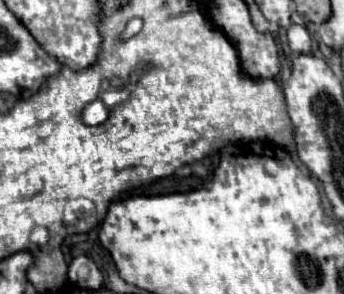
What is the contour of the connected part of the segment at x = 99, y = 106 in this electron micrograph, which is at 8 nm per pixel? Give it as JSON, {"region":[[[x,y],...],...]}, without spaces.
{"region":[[[97,99],[83,109],[81,119],[83,119],[83,123],[87,123],[89,127],[97,127],[97,125],[103,125],[103,123],[109,119],[109,114],[109,109],[101,99]]]}

